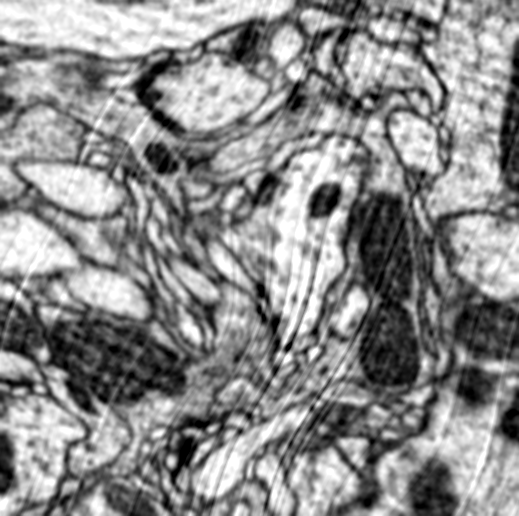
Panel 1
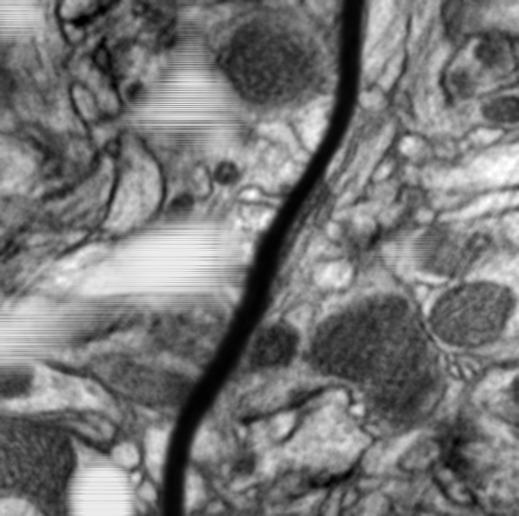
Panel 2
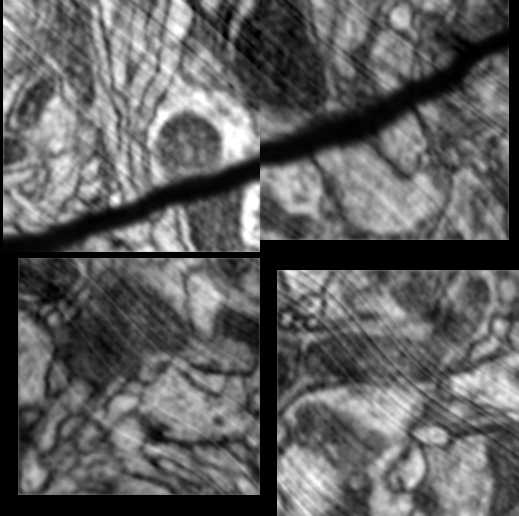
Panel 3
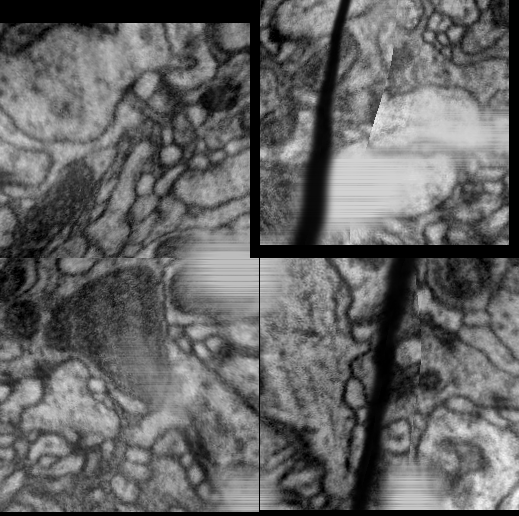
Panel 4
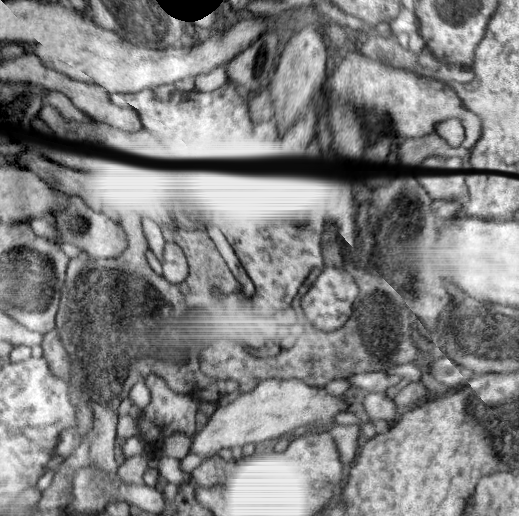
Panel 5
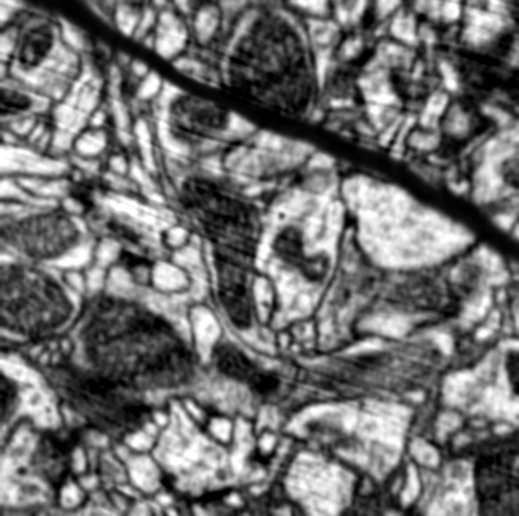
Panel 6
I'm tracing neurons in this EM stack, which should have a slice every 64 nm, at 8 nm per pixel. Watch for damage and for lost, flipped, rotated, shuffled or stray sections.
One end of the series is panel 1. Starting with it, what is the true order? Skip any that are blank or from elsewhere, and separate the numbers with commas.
1, 5, 4, 2, 6, 3

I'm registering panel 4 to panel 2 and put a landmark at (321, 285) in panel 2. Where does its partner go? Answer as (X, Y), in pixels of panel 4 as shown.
(73, 267)

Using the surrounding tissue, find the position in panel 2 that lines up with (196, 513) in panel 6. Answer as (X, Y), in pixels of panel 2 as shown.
(322, 499)

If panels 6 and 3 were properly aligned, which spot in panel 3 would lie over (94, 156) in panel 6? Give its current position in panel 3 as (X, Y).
(95, 200)

